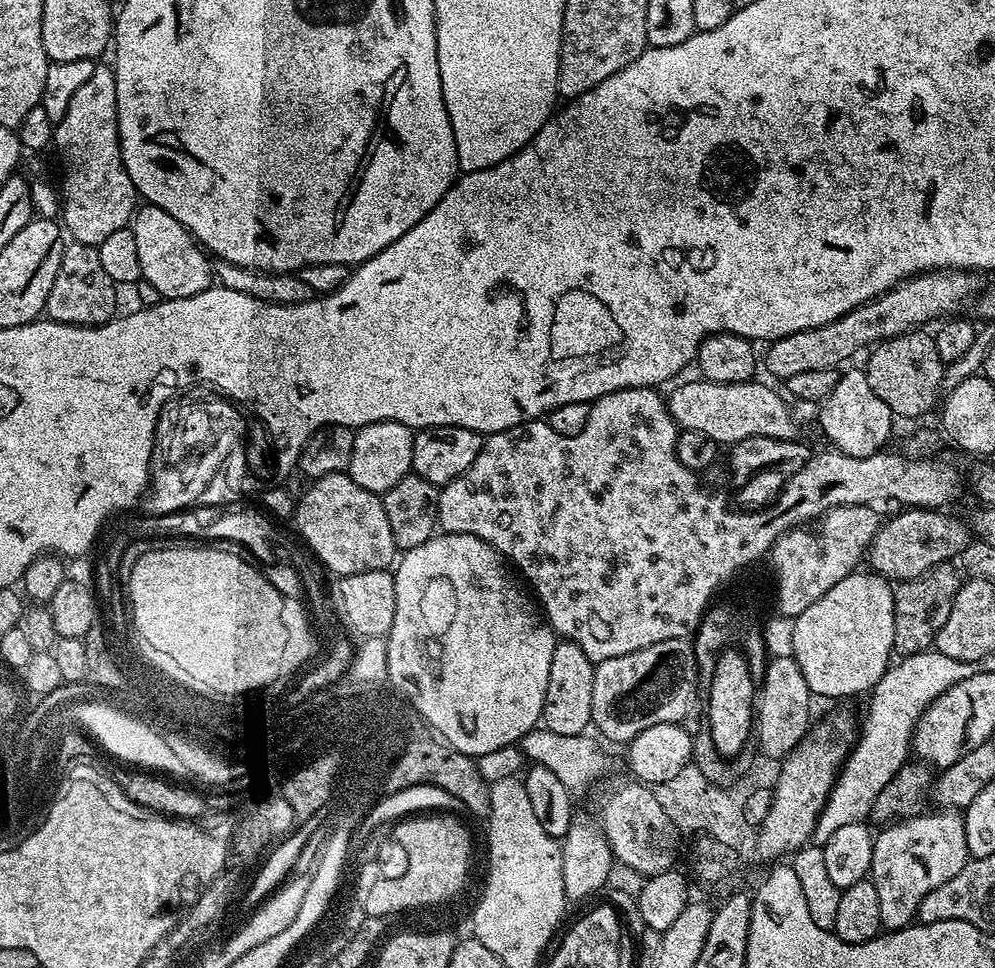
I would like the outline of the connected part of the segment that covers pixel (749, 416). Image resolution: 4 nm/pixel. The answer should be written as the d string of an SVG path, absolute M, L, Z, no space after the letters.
M703 378L695 379L676 387L666 398L668 412L679 429L704 433L720 446L731 446L750 437L797 439L798 428L784 402L785 397L768 385L759 380L711 383Z

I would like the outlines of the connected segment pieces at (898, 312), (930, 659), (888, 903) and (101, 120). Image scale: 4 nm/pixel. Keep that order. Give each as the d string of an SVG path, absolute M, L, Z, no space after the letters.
M937 270L935 272L922 272L919 276L910 276L881 296L868 300L862 306L850 310L842 318L830 322L826 326L818 326L810 330L798 330L798 334L786 334L786 338L778 338L767 345L768 357L763 357L762 364L768 367L772 376L777 376L780 382L786 382L794 378L794 374L802 374L806 370L826 370L827 368L839 369L843 360L851 358L855 352L863 353L880 343L881 340L889 340L900 336L903 332L923 329L931 320L943 321L951 317L960 307L967 305L977 295L976 280L971 271L968 270Z
M935 650L905 655L897 659L885 672L884 677L872 689L868 699L868 713L864 724L859 725L858 739L848 759L844 761L830 798L816 823L811 843L822 846L842 826L867 821L872 814L874 800L885 788L886 782L898 774L903 764L909 763L913 751L913 736L925 710L944 691L958 682L968 679L978 671L976 664L962 662L958 658L946 658Z
M932 810L927 814L901 818L885 827L884 832L874 839L874 858L872 859L872 870L870 879L874 890L878 890L878 906L882 913L881 925L885 929L895 930L907 928L909 924L917 919L916 911L926 894L930 890L942 886L942 882L950 882L962 866L966 866L970 859L968 847L966 846L966 826L963 815L956 810Z
M97 63L94 74L90 74L90 78L84 85L74 94L74 98L70 98L70 106L66 109L66 118L62 118L60 123L54 128L54 149L60 155L60 160L64 163L64 190L62 188L62 199L59 201L59 219L62 221L62 228L65 233L77 244L94 244L100 245L103 240L110 234L114 234L114 230L122 230L129 227L130 221L138 207L138 193L136 188L130 182L130 174L124 168L124 159L120 153L120 135L118 134L118 90L116 89L116 74L111 67L108 68L103 64Z

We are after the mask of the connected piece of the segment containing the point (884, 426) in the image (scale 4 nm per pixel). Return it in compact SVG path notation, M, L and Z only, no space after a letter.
M863 367L852 368L849 372L841 371L834 390L830 390L828 397L820 401L818 411L820 411L820 428L824 431L825 438L832 443L829 445L835 451L842 454L850 454L854 458L866 458L870 454L881 451L887 445L884 443L892 436L894 417L890 406L886 406L886 402L882 402L878 394L874 394L873 388L870 387L870 378L866 378Z

